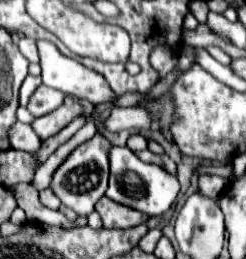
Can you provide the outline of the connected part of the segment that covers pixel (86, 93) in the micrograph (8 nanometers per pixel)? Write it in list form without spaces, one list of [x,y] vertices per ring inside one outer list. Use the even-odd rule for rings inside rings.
[[[37,42],[39,56],[41,56],[41,78],[43,84],[63,94],[77,96],[79,100],[89,100],[91,104],[115,104],[119,98],[107,80],[95,72],[57,52],[57,48],[49,42]]]

